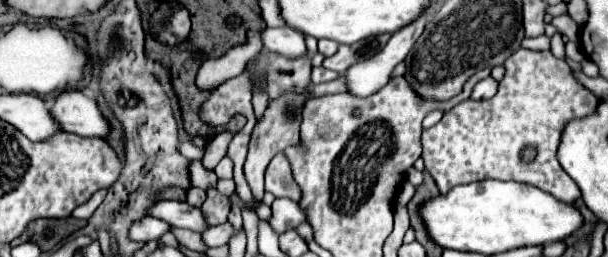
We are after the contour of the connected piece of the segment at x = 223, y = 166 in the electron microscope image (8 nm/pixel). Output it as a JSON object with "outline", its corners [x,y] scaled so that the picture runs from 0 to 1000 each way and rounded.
{"outline":[[[370,607],[370,615],[357,638],[354,677],[357,677],[360,700],[363,700],[363,693],[380,693],[380,661],[383,661],[383,623],[380,623],[377,607]]]}

